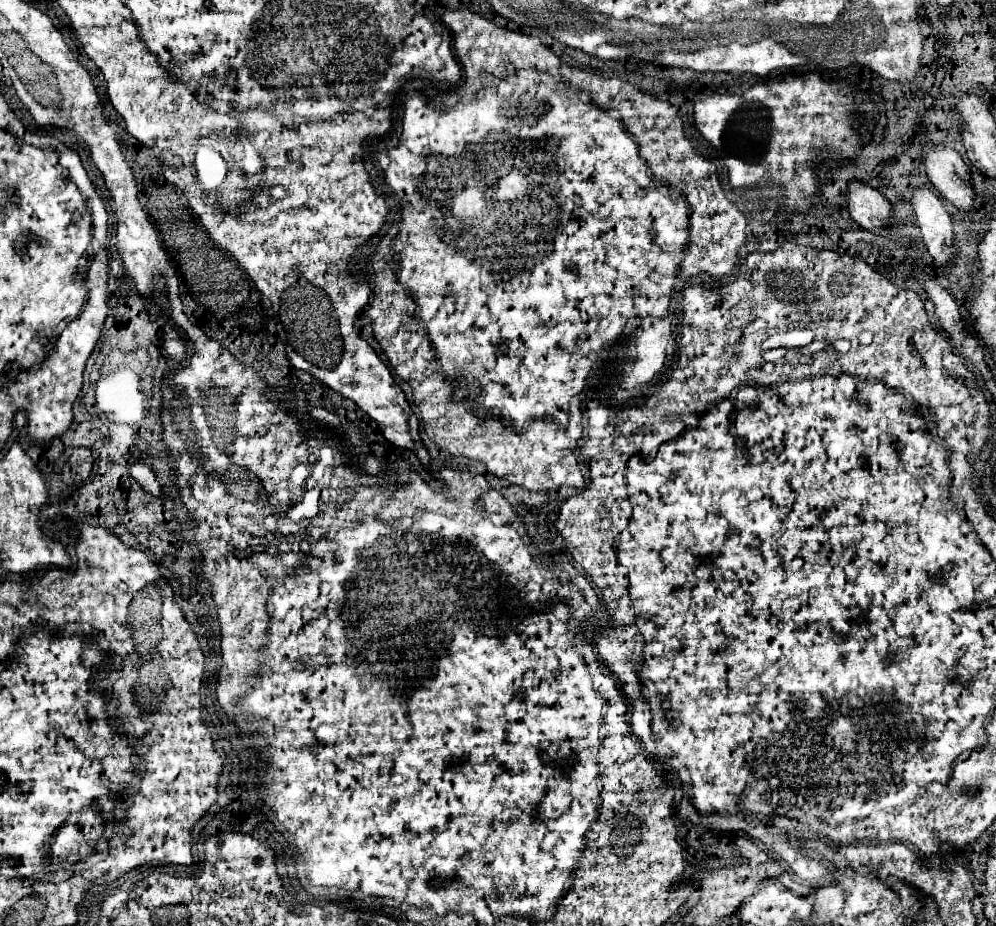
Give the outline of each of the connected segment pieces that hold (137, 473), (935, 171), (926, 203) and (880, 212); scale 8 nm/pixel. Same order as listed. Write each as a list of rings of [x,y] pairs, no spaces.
[[[135,463],[133,467],[129,467],[129,473],[133,475],[133,479],[151,495],[161,495],[161,485],[157,483],[155,473],[151,471],[149,465],[143,463]]]
[[[931,145],[929,151],[923,153],[923,163],[929,181],[947,201],[965,211],[973,207],[969,169],[955,149],[947,145]]]
[[[919,187],[913,191],[911,207],[925,247],[935,263],[949,263],[953,259],[953,227],[951,215],[945,211],[941,199],[931,189]]]
[[[855,179],[849,181],[847,199],[849,199],[847,201],[849,215],[859,227],[873,233],[887,227],[887,219],[891,215],[891,203],[877,189]]]

